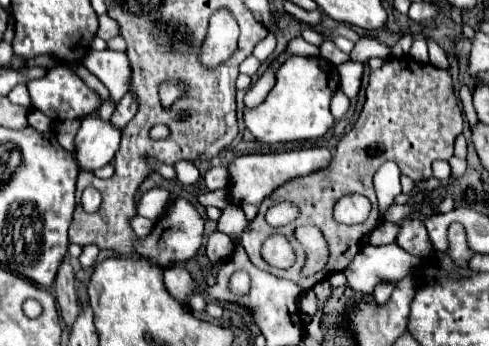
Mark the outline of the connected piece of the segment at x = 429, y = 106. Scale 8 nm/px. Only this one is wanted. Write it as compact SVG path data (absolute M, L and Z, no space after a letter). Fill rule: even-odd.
M411 56L391 58L383 68L371 72L369 86L367 86L367 100L361 110L361 116L355 122L355 126L339 140L339 148L335 150L331 164L303 178L285 182L261 202L257 216L247 224L247 230L241 234L241 244L245 252L249 254L249 260L257 268L271 272L273 276L279 276L279 278L289 278L297 282L299 286L303 286L305 290L313 288L317 282L325 280L333 272L345 270L353 262L355 254L359 254L359 248L363 246L359 242L363 242L363 238L369 236L379 224L379 206L377 206L377 198L373 190L373 174L379 170L379 166L383 162L395 162L401 173L407 174L413 182L429 180L433 160L449 160L453 156L453 142L461 134L461 130L463 130L463 110L453 94L449 72L435 68L431 64L421 64L413 60ZM347 194L363 194L371 200L373 210L371 210L371 216L363 224L347 226L347 224L335 222L333 206L335 202L339 202L339 198ZM279 202L291 202L299 206L299 216L285 228L273 228L265 222L265 212L273 204L279 204ZM305 224L313 224L321 228L321 232L325 234L329 242L331 260L321 272L313 274L311 278L303 278L301 276L303 258L299 258L297 266L289 270L277 270L277 268L271 268L267 262L263 262L259 254L261 244L265 238L269 238L275 232L281 232L287 238L291 238L293 248L301 254L303 250L299 242L295 240L293 232L297 226L305 226Z

